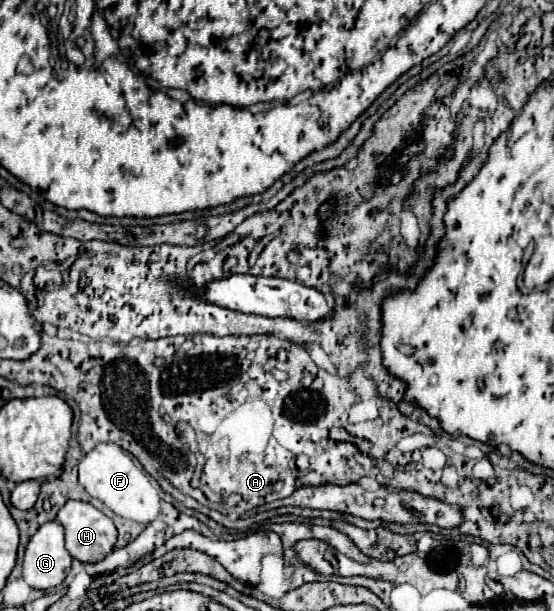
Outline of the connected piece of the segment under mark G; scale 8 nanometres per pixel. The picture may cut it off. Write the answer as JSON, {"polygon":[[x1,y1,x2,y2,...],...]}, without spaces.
{"polygon":[[58,521,38,527,30,537,24,553,24,581,34,589,50,589,60,585,70,571,72,557,64,549,64,529]]}

